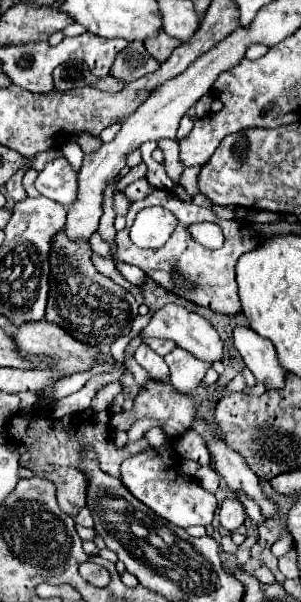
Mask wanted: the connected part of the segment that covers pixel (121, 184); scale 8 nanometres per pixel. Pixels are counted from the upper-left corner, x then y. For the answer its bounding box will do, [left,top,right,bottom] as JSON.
[116,163,146,191]

